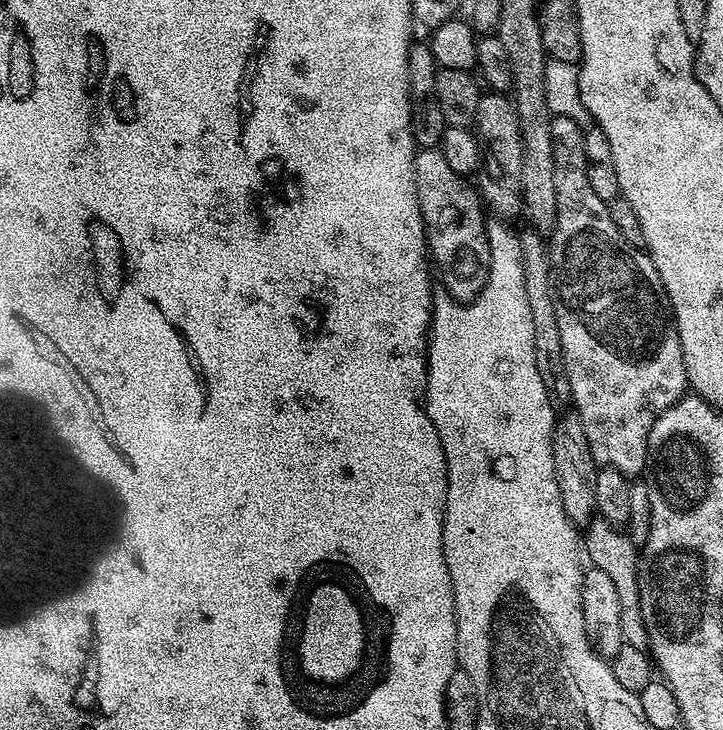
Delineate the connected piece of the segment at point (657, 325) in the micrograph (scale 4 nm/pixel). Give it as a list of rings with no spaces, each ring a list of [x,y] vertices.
[[[553,115],[550,138],[554,142],[554,186],[558,190],[558,218],[555,228],[550,233],[550,283],[554,298],[554,314],[558,314],[558,335],[562,337],[562,358],[566,366],[566,378],[570,378],[574,412],[580,417],[586,441],[589,442],[590,454],[593,455],[597,465],[613,468],[624,476],[636,478],[648,467],[648,435],[657,416],[662,415],[670,406],[674,406],[681,396],[685,395],[688,379],[686,378],[686,366],[682,362],[682,342],[678,338],[676,321],[672,319],[668,297],[664,295],[660,275],[651,256],[647,251],[633,250],[625,244],[618,226],[614,226],[610,218],[610,210],[606,201],[598,198],[594,190],[590,190],[584,134],[585,129],[580,128],[578,122],[565,116]]]

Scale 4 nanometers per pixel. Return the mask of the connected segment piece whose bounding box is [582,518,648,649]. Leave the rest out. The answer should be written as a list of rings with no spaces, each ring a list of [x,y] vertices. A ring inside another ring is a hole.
[[[596,518],[583,529],[582,548],[586,553],[587,563],[591,567],[607,573],[607,576],[614,582],[615,591],[619,597],[619,609],[621,610],[623,643],[647,649],[648,631],[642,622],[640,595],[638,594],[638,566],[636,565],[638,544],[631,539],[627,531],[621,530],[606,519]]]

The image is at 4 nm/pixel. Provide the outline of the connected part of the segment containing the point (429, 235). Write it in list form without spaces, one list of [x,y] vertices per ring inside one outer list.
[[[439,147],[417,151],[414,182],[424,219],[424,235],[434,268],[440,271],[443,291],[461,302],[474,299],[486,286],[490,270],[490,242],[486,208],[475,187],[465,177],[454,174]]]

